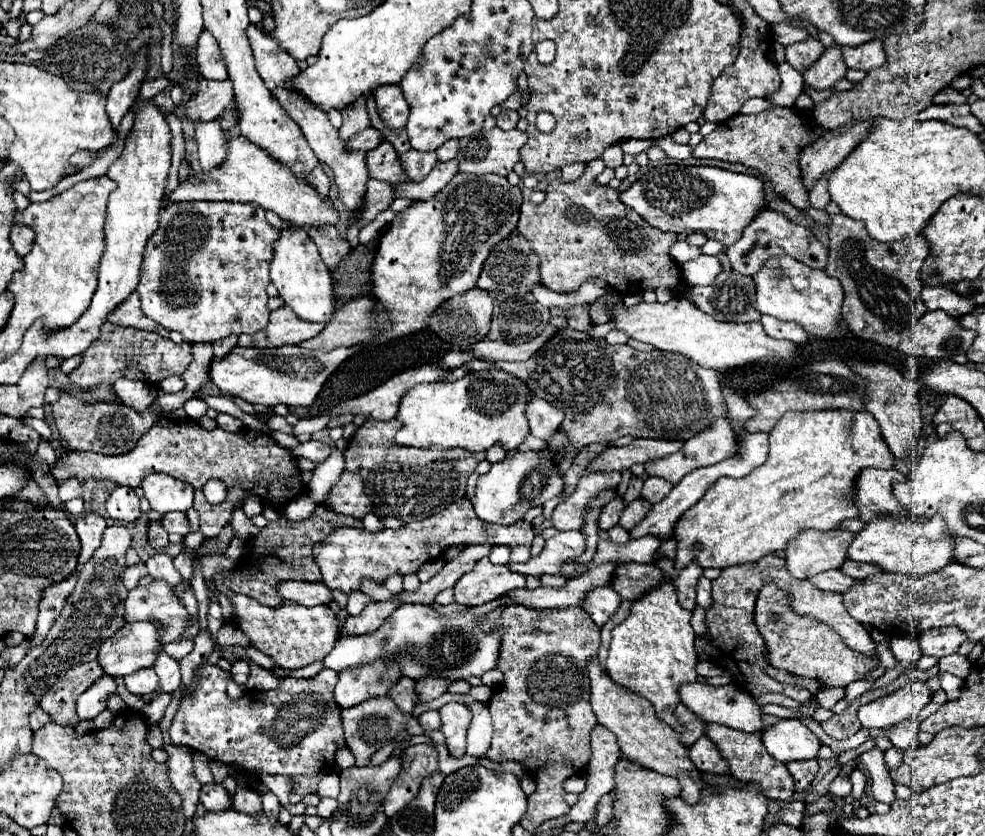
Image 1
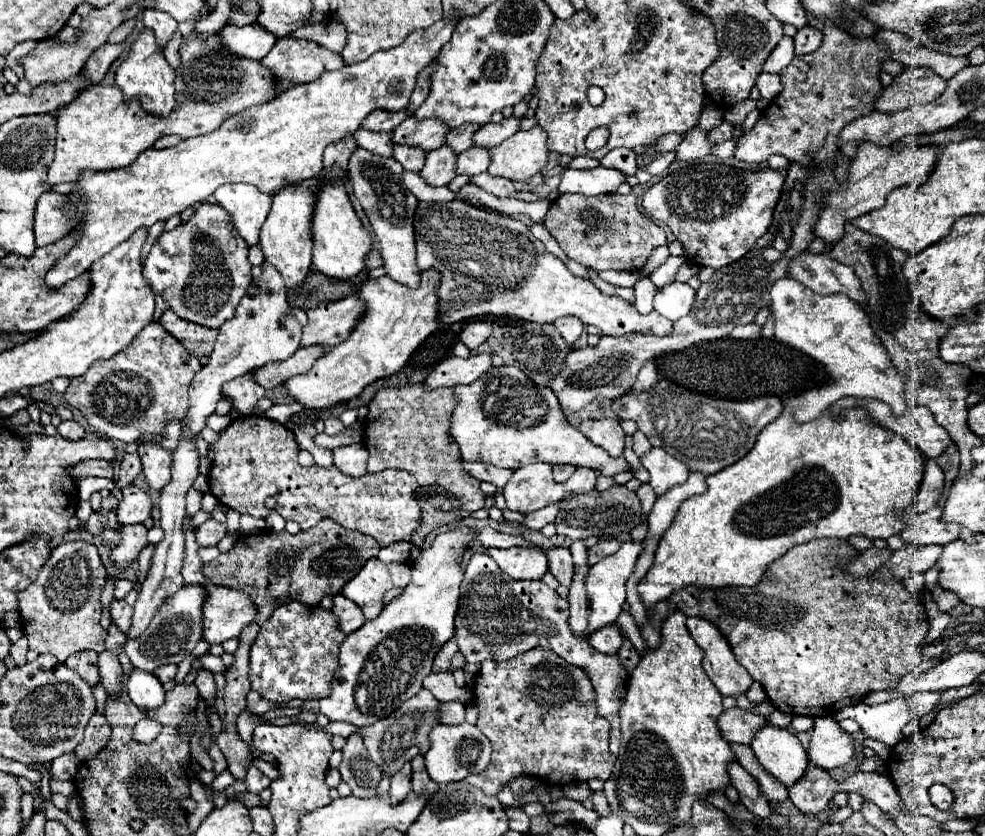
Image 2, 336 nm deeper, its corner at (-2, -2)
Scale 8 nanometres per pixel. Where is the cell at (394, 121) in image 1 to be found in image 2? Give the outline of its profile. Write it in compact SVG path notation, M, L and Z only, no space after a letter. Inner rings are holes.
M429 64L427 68L423 68L421 72L419 72L419 76L417 76L417 84L415 84L415 90L413 90L413 94L411 94L411 102L409 102L409 106L407 106L407 112L409 114L415 114L415 110L425 102L425 98L427 98L427 94L429 94L429 76L431 76L431 72L433 72L433 64Z

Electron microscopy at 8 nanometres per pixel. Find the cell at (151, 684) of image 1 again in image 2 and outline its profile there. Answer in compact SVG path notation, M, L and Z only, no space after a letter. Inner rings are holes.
M133 670L127 682L127 692L133 704L137 704L141 710L153 710L163 704L163 684L157 680L155 674L147 674L141 670Z

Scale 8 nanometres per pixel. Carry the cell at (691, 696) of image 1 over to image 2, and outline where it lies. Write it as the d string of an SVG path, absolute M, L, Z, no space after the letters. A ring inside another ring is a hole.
M769 720L755 732L751 748L761 766L785 786L795 784L809 766L805 748L797 736L787 728L773 726Z

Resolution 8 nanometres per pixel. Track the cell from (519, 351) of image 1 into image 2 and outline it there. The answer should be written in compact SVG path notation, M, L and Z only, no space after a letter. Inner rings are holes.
M559 318L557 322L553 322L555 324L555 328L559 330L559 334L565 338L565 342L569 344L569 346L573 346L575 344L575 340L581 336L581 332L583 332L583 324L581 324L581 320L573 320L573 318Z

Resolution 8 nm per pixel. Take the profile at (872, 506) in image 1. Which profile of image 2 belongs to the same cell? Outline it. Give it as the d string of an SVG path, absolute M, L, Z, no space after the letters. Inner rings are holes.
M941 506L931 508L929 512L903 512L901 520L905 528L901 538L907 544L947 544L949 540L959 538L959 524L941 522Z

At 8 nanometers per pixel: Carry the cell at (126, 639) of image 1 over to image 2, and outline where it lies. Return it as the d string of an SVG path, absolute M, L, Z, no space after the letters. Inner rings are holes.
M183 586L181 592L167 598L167 602L159 608L151 626L137 638L125 642L125 654L131 664L139 670L153 672L163 664L179 664L185 656L191 654L195 644L201 640L201 588Z

